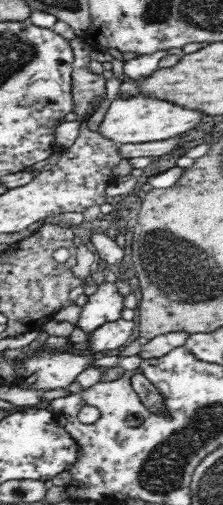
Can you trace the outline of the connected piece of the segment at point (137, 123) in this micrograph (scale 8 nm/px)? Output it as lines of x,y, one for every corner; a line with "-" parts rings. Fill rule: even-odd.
129,79
121,84
119,94
108,105
96,131
104,139
120,145
150,143
150,141
164,141
164,139
177,137
184,131
193,129
203,116
199,111
190,111
167,101
141,96
138,84
134,83
133,79
-
121,94
128,94
130,97
121,97

